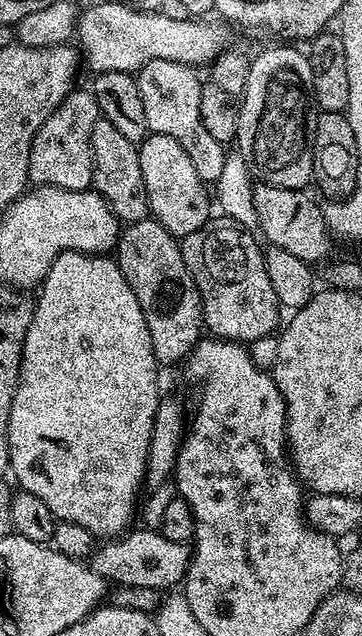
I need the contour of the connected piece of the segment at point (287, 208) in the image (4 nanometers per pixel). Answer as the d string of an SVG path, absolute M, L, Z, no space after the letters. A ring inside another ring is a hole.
M261 183L255 184L254 187L254 202L256 203L256 207L258 208L258 224L257 228L259 230L262 229L262 233L264 236L270 240L269 244L273 246L275 249L283 249L284 251L288 251L288 255L296 255L296 259L304 259L305 261L311 263L317 263L317 261L325 262L327 258L326 256L330 253L330 237L332 238L332 229L328 224L328 218L324 212L323 206L320 204L317 205L316 202L313 201L312 198L309 197L309 192L303 191L301 189L285 189L284 187L276 187L275 185L263 185Z

